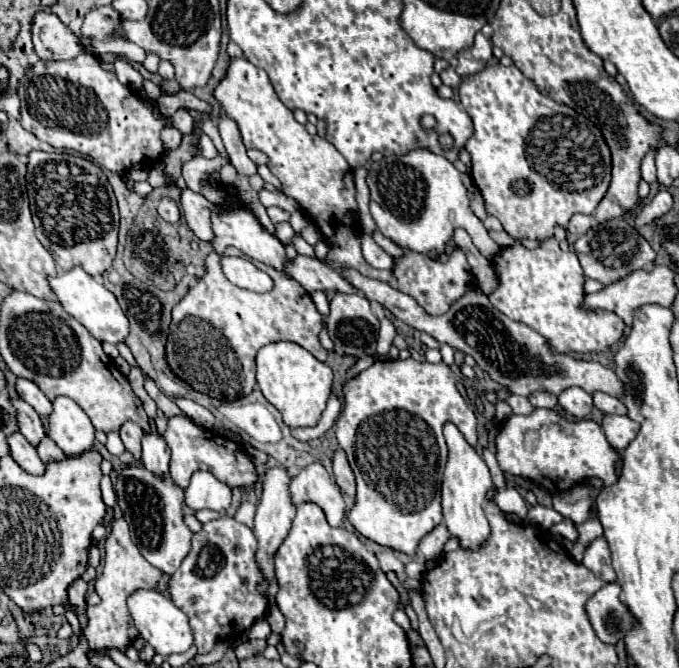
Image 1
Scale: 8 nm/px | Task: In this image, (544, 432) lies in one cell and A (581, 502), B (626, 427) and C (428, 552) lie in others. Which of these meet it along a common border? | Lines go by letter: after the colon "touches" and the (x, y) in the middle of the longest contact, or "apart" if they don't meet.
A: touches (580, 483)
B: touches (607, 440)
C: apart

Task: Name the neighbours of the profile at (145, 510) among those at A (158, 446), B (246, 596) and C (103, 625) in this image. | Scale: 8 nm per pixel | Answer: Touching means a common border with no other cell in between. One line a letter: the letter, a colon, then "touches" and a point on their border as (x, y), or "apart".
A: touches (152, 472)
B: touches (185, 556)
C: touches (139, 549)

